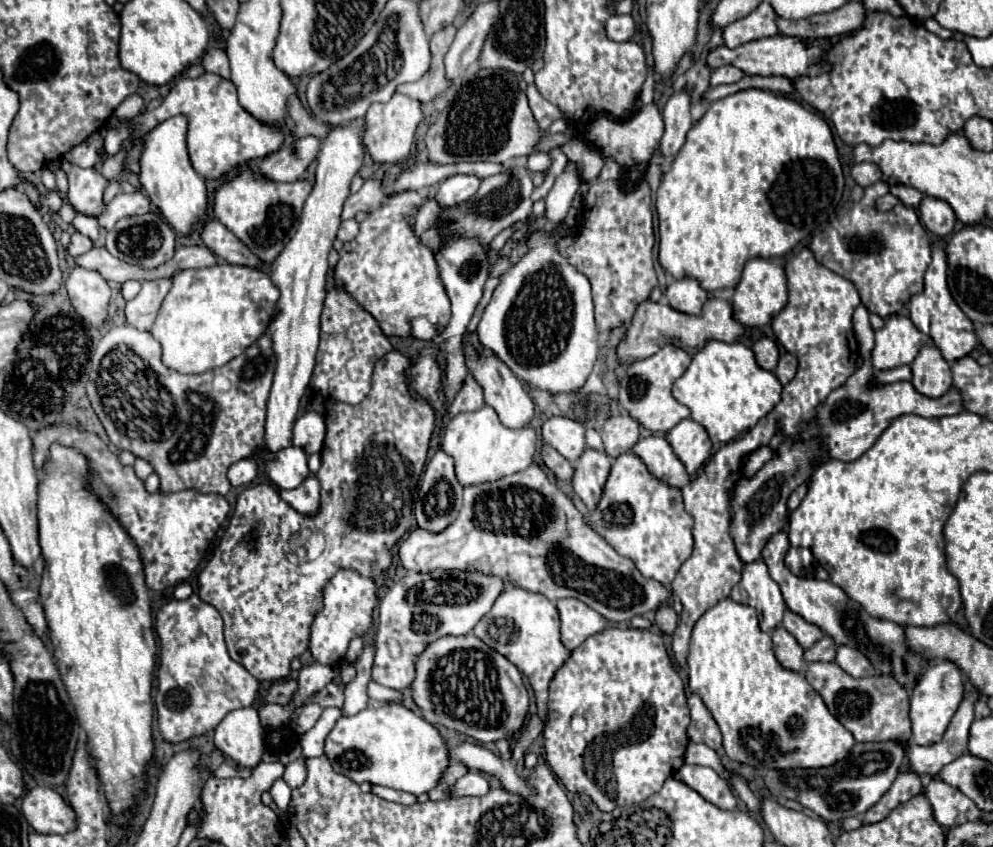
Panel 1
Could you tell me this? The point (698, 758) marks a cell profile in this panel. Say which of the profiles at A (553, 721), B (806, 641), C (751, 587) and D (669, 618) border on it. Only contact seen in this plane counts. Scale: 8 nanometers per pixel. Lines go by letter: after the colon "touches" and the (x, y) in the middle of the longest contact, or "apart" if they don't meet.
A: touches (685, 752)
B: apart
C: apart
D: apart

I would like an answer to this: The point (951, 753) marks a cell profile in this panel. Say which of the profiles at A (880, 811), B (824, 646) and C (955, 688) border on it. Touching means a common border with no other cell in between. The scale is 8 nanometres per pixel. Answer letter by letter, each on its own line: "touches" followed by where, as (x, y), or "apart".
A: touches (913, 770)
B: apart
C: touches (944, 731)

